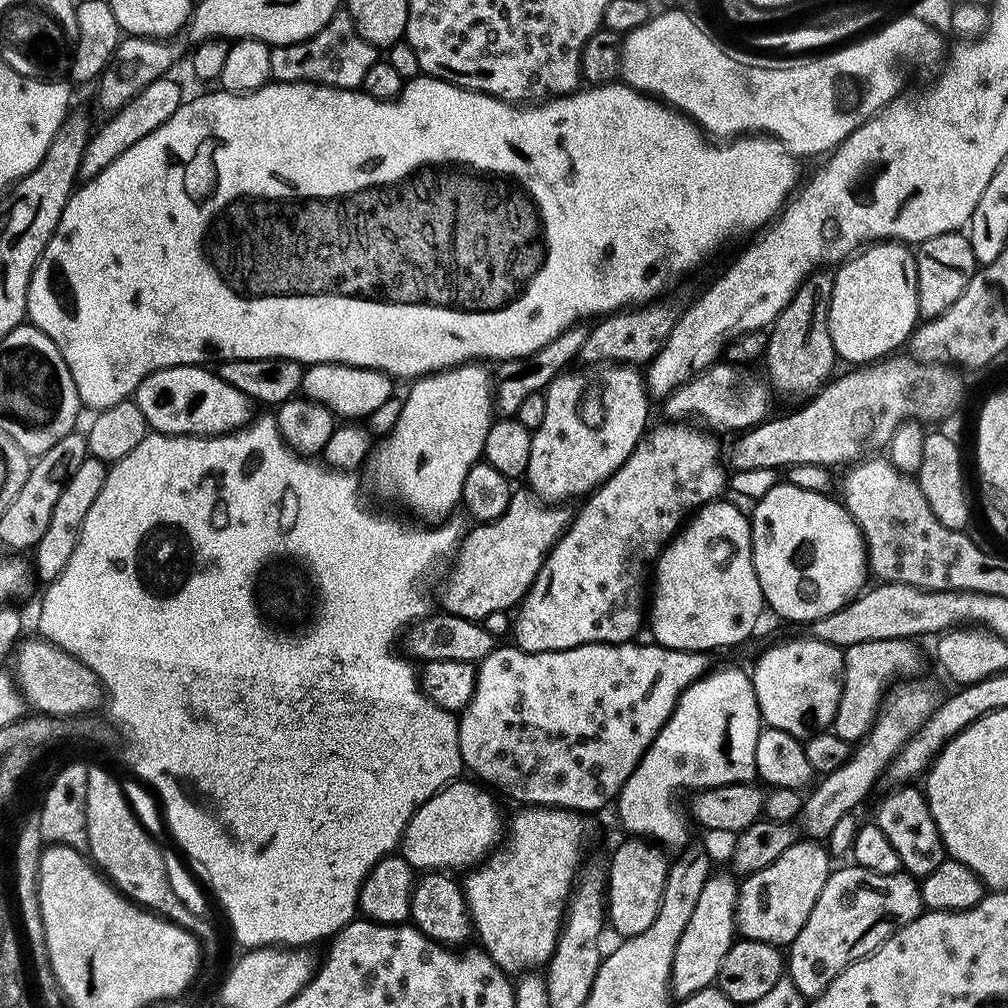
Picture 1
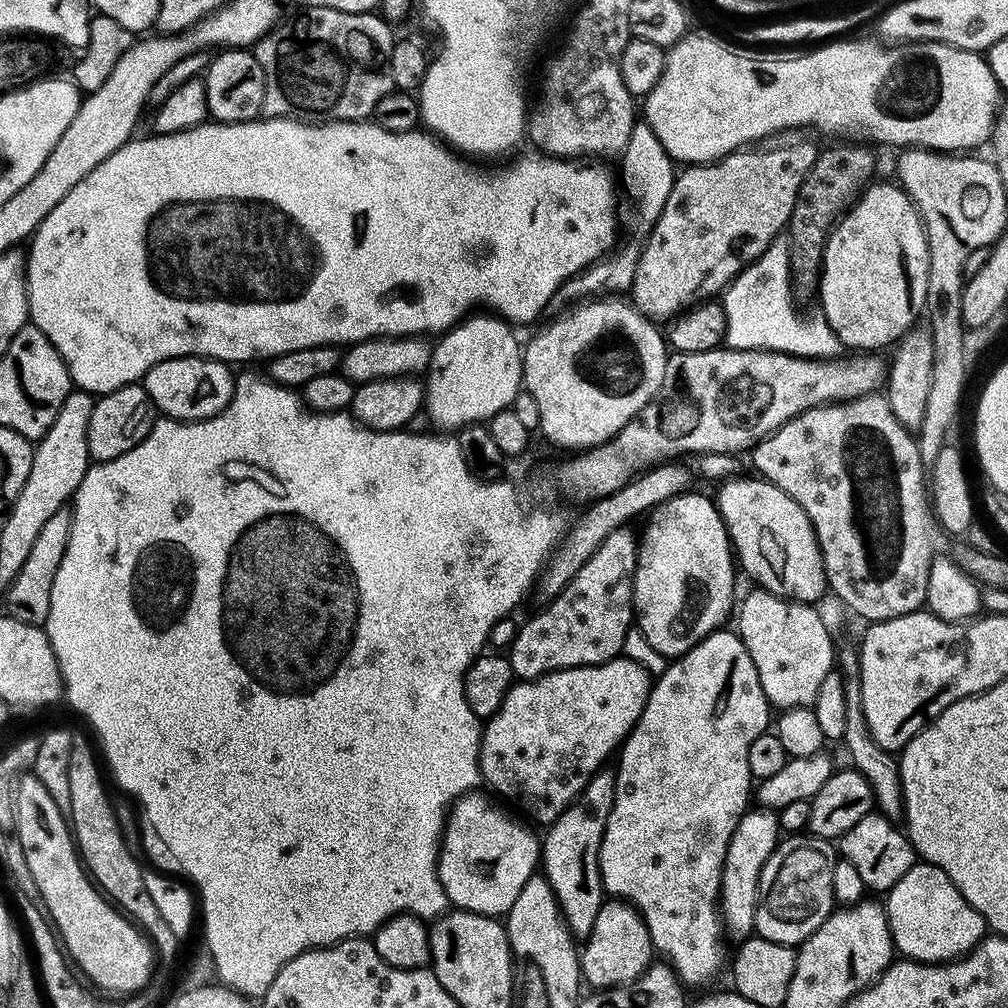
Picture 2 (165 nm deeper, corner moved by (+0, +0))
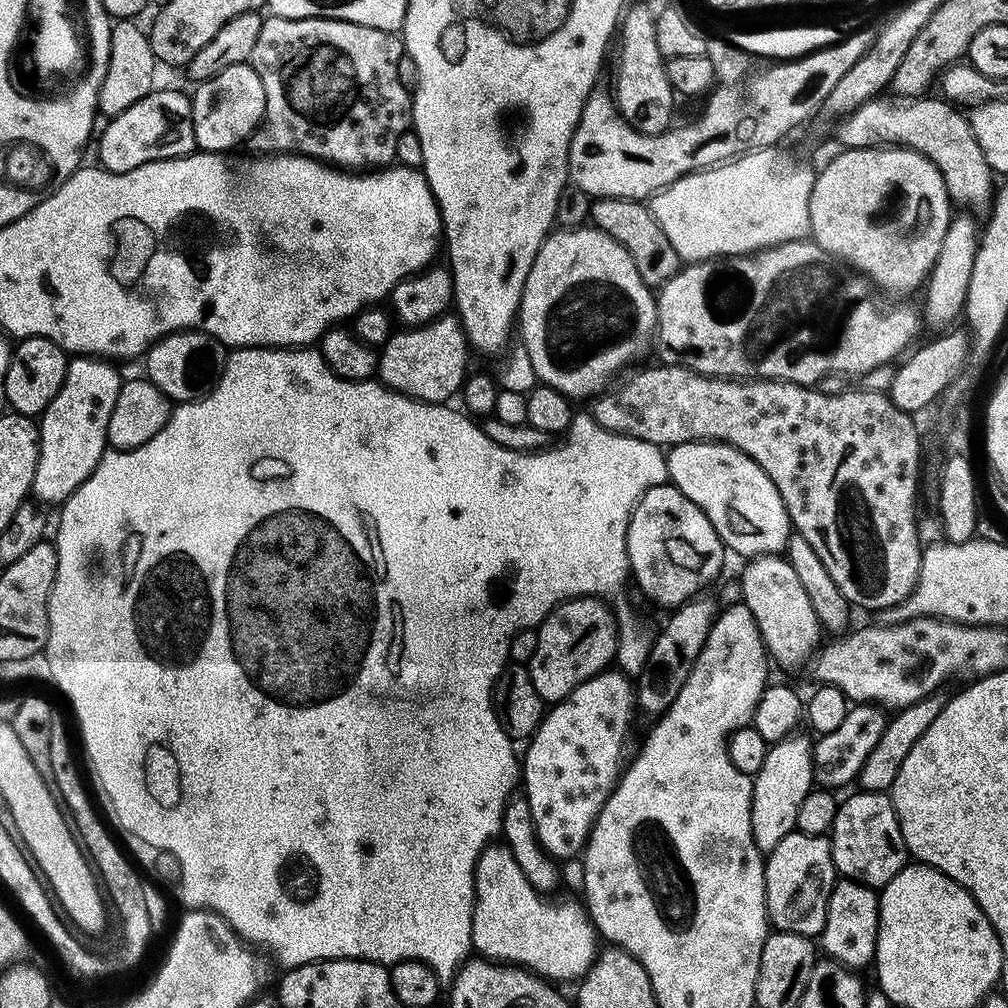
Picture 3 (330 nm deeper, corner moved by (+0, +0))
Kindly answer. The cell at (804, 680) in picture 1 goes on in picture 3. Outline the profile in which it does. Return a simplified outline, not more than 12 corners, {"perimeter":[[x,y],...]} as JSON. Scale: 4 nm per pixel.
{"perimeter":[[758,556],[740,576],[769,657],[811,661],[822,629],[794,566]]}

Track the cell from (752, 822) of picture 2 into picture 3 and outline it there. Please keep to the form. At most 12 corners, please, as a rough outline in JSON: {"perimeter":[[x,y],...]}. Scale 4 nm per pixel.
{"perimeter":[[813,741],[771,745],[752,785],[752,833],[767,854],[814,788]]}

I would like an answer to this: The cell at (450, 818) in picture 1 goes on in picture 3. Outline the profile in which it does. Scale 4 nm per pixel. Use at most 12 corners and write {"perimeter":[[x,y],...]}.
{"perimeter":[[503,843],[476,863],[472,947],[549,982],[598,955],[583,903],[547,904]]}

